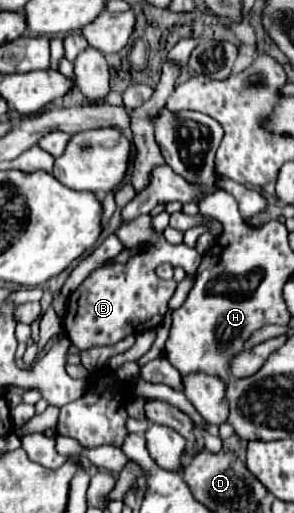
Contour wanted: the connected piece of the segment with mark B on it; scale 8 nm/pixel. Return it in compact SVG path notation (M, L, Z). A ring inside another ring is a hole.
M142 214L130 222L122 222L116 236L126 248L138 244L150 244L146 254L136 254L128 258L126 264L114 262L104 268L94 270L72 296L68 298L68 312L64 316L64 328L70 342L78 350L88 350L94 346L108 346L122 340L126 334L138 334L144 330L154 330L160 326L164 314L168 312L168 302L174 296L174 282L166 282L156 276L154 268L158 264L170 263L182 266L186 274L194 274L202 256L186 244L168 244L162 234L154 232L150 226L150 216Z

